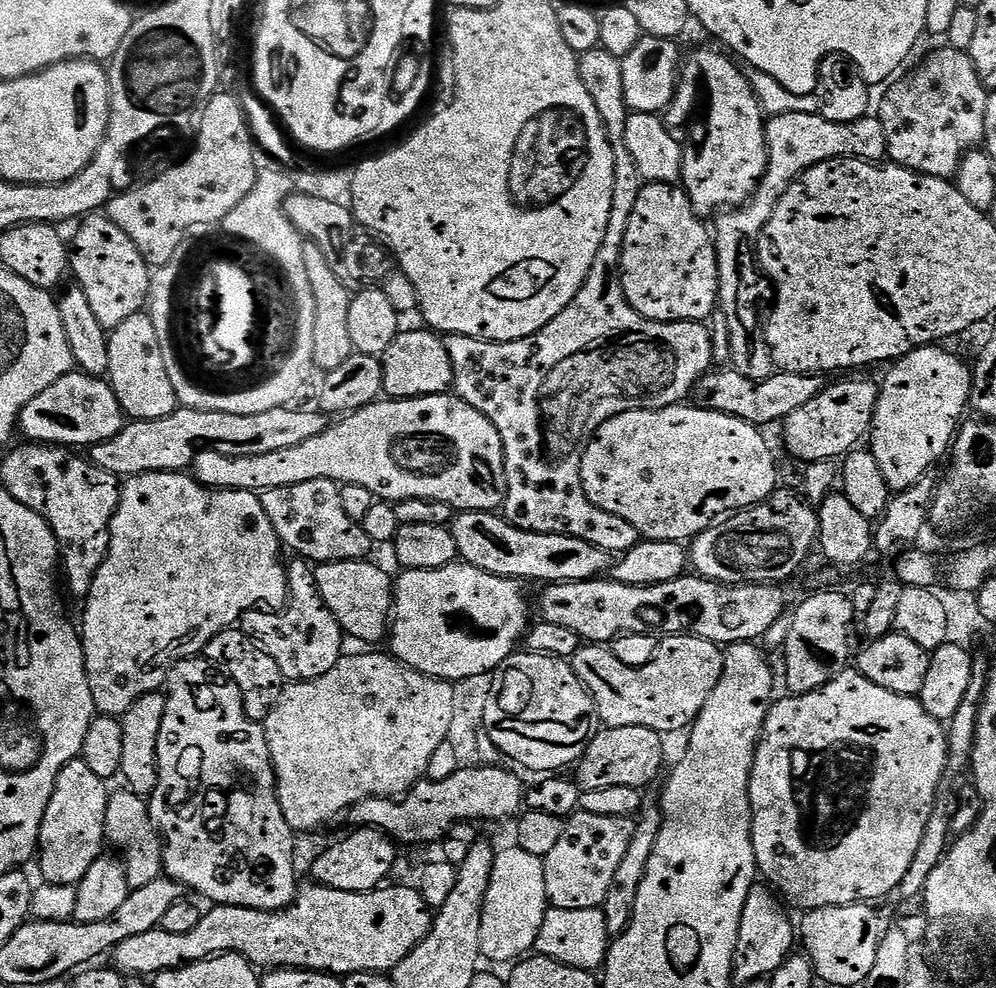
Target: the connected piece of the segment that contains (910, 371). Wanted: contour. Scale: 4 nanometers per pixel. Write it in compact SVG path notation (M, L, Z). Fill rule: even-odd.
M929 346L913 348L905 356L891 365L892 368L879 385L880 393L876 399L876 409L870 429L870 451L878 462L878 470L882 470L882 478L886 478L889 489L893 493L902 492L914 486L933 470L932 467L940 459L949 455L952 442L965 419L964 408L969 407L972 395L972 368L960 356L955 356L948 346Z

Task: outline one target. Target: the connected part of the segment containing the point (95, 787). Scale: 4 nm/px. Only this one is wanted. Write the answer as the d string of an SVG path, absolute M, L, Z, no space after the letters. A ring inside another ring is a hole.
M72 760L58 774L58 782L54 782L54 794L50 794L50 802L42 818L38 841L40 872L47 883L75 886L82 878L86 878L86 870L94 866L94 862L102 855L103 848L100 847L106 844L104 823L109 795L109 785L98 778L98 774L94 774L94 770L90 770L84 760Z

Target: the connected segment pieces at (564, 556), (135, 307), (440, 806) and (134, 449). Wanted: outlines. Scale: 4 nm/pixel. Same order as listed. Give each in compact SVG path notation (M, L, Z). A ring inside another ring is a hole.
M460 512L456 519L452 521L450 527L454 534L459 559L463 563L473 564L490 574L508 576L512 580L521 582L541 580L541 585L547 586L594 580L603 577L614 563L613 553L602 550L602 546L593 546L590 542L582 542L582 538L522 530L496 512Z
M93 214L85 216L79 221L80 229L76 232L76 237L70 240L70 272L74 277L75 283L86 294L87 300L90 301L90 307L94 310L98 322L109 330L122 326L126 318L141 315L140 308L149 303L150 289L152 286L152 276L150 275L150 265L144 261L142 254L138 254L138 246L126 238L126 233L118 230L114 222L107 214Z
M462 766L457 772L450 774L450 778L441 780L419 780L409 792L399 798L371 796L369 800L363 800L349 808L346 820L352 826L377 828L391 840L404 845L443 841L449 830L461 822L504 820L512 815L515 817L526 800L525 785L520 785L519 778L514 773L507 772L504 766L479 767Z
M180 406L166 418L125 423L114 438L90 448L90 459L111 476L127 478L147 472L184 472L195 465L200 452L226 456L271 454L273 450L299 446L330 427L325 413L298 407L272 409L260 414L230 414Z

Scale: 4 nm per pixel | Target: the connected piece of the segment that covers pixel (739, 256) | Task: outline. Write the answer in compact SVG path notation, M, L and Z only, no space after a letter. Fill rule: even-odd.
M817 113L782 114L767 121L764 133L768 143L768 169L760 179L756 192L748 203L738 208L724 210L715 217L714 243L718 278L720 279L719 307L726 312L729 323L730 346L732 347L731 367L748 376L751 380L764 380L772 375L774 365L768 353L765 329L756 321L751 312L752 304L744 300L744 291L751 286L751 264L754 264L754 249L770 214L774 214L776 204L786 194L786 190L808 168L827 160L866 160L880 162L888 155L886 130L882 130L879 115L869 114L854 122L830 122Z

